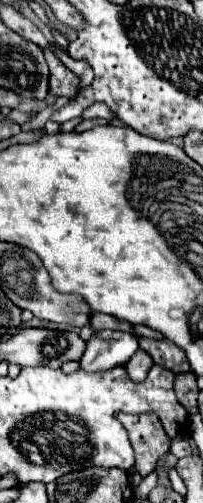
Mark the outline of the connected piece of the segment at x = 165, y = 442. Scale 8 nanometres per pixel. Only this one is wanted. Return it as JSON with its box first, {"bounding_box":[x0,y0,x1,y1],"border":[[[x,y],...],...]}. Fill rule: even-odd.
{"bounding_box":[117,413,171,477],"border":[[[117,413],[117,419],[129,433],[129,441],[135,449],[135,467],[141,477],[147,477],[155,471],[157,461],[171,447],[171,439],[165,433],[159,417],[155,413],[143,415],[125,415]]]}

